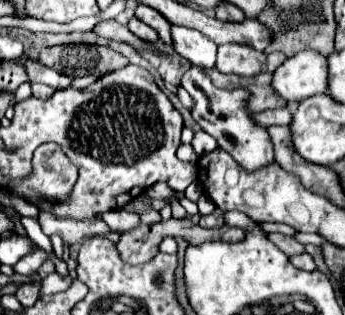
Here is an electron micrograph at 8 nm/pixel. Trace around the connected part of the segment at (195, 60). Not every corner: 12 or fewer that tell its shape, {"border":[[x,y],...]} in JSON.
{"border":[[171,26],[173,50],[191,64],[215,66],[215,42]]}

